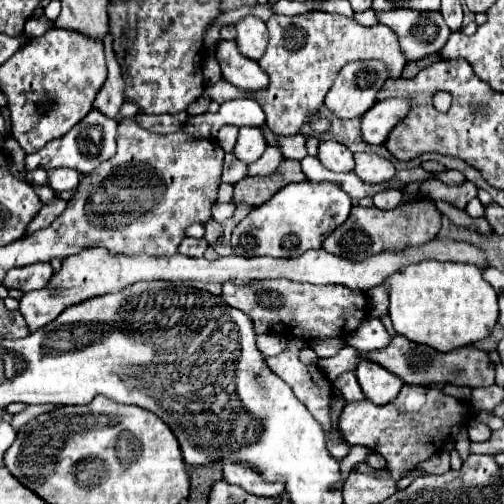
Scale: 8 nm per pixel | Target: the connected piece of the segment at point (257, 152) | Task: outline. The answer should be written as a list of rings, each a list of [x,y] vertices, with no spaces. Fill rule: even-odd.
[[[240,127],[240,135],[234,147],[234,155],[246,165],[258,161],[266,149],[266,139],[258,127]]]

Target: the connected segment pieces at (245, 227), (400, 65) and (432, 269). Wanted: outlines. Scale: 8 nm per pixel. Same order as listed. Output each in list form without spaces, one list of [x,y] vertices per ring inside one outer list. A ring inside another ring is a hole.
[[[310,181],[304,183],[290,183],[282,187],[272,199],[264,205],[254,207],[244,221],[236,225],[232,231],[232,247],[234,253],[240,257],[300,257],[308,249],[320,249],[322,241],[348,219],[350,213],[350,197],[338,185],[320,183],[312,185]]]
[[[322,11],[296,17],[272,15],[266,25],[270,31],[270,41],[258,63],[270,75],[270,85],[258,93],[252,93],[252,99],[260,103],[266,113],[266,125],[276,135],[296,135],[310,115],[320,111],[326,93],[346,63],[358,59],[378,59],[386,65],[390,77],[400,77],[406,65],[396,33],[384,25],[362,27],[354,19]]]
[[[422,261],[394,273],[392,277],[388,277],[388,283],[390,283],[390,319],[394,323],[396,333],[420,345],[428,345],[436,351],[446,353],[456,347],[466,347],[476,341],[482,341],[492,333],[498,321],[498,295],[482,279],[482,271],[474,265]]]

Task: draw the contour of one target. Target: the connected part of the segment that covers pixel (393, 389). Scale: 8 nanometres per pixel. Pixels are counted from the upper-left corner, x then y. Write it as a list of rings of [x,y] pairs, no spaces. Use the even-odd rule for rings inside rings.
[[[364,359],[358,363],[356,377],[366,399],[370,399],[372,403],[390,403],[392,399],[396,399],[396,395],[404,385],[400,377],[392,375],[378,363],[364,361]]]

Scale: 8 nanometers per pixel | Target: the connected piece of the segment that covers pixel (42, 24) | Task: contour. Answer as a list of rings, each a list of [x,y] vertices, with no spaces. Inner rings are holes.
[[[44,15],[39,18],[32,17],[26,21],[24,33],[30,38],[40,37],[51,28],[51,26],[51,22]]]

